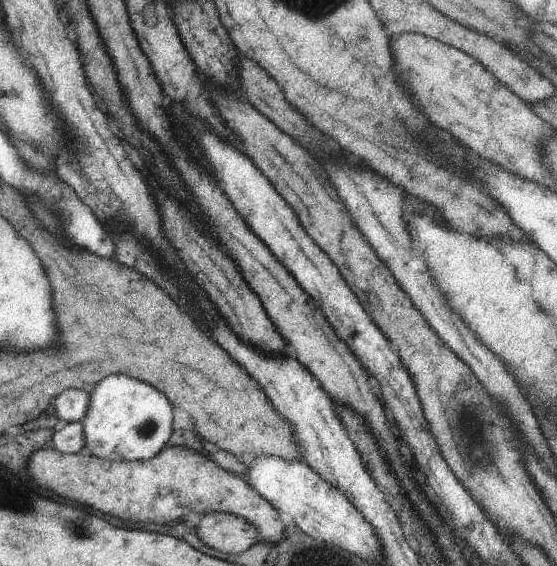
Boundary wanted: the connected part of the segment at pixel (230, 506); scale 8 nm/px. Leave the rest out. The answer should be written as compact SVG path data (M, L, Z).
M166 446L144 462L112 462L82 453L64 454L47 447L32 452L26 468L44 488L122 520L166 524L190 512L200 515L232 513L254 524L262 541L276 544L284 538L286 526L280 520L278 510L262 498L256 488L252 488L244 477L222 469L214 460L210 462L206 455L202 456L190 447Z

